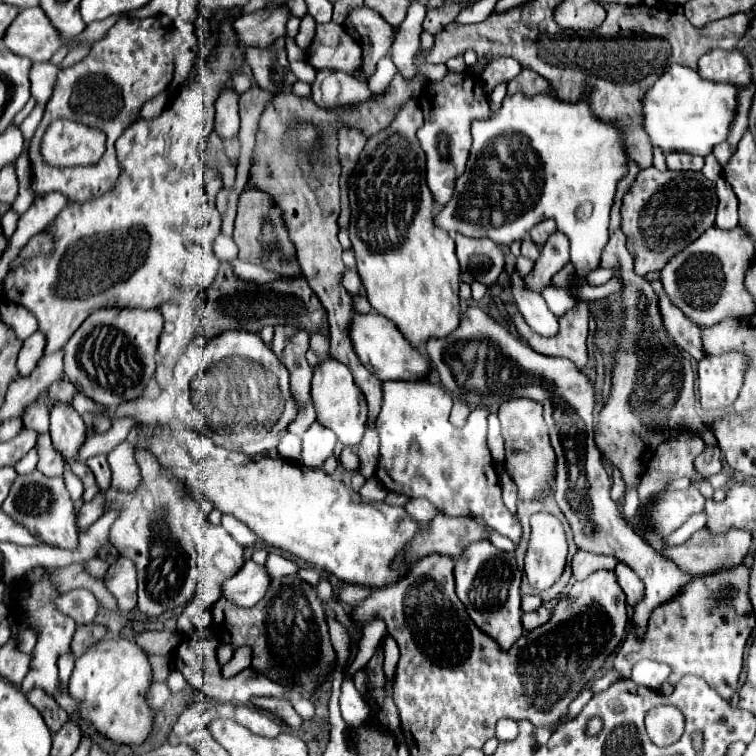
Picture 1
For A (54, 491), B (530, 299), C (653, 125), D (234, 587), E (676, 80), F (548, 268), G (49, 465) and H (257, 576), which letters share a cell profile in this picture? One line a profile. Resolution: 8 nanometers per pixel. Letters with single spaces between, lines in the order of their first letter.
A
B
C E
D H
F
G

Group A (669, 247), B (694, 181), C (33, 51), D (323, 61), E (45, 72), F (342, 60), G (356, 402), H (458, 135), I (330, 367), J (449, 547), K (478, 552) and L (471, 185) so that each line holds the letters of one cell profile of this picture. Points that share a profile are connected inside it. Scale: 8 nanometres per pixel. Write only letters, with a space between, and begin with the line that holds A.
A B
C
D F
E
G I
H
J
K
L

